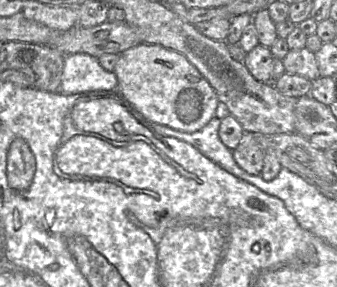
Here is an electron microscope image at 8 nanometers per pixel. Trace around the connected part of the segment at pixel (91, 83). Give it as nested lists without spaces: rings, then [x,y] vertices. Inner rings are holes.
[[[84,53],[66,55],[60,91],[79,94],[94,91],[117,91],[118,78],[105,70],[98,58]]]

